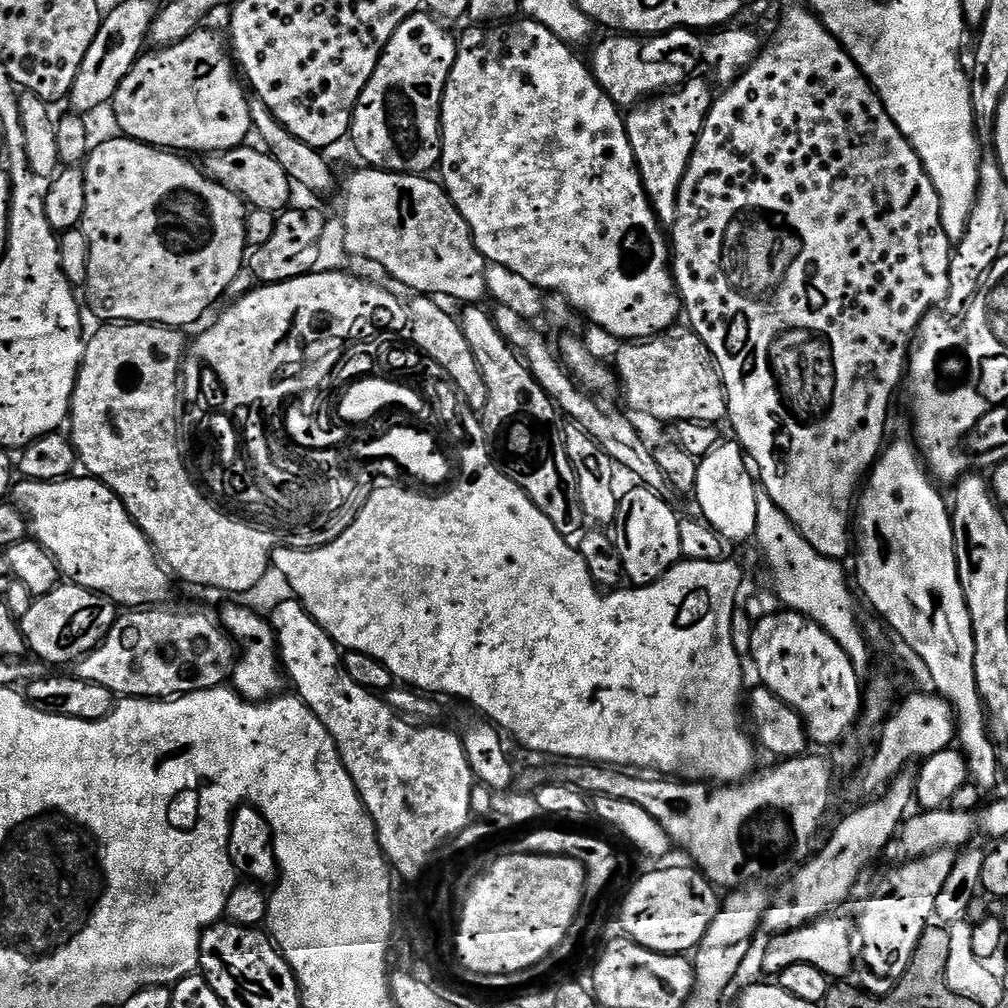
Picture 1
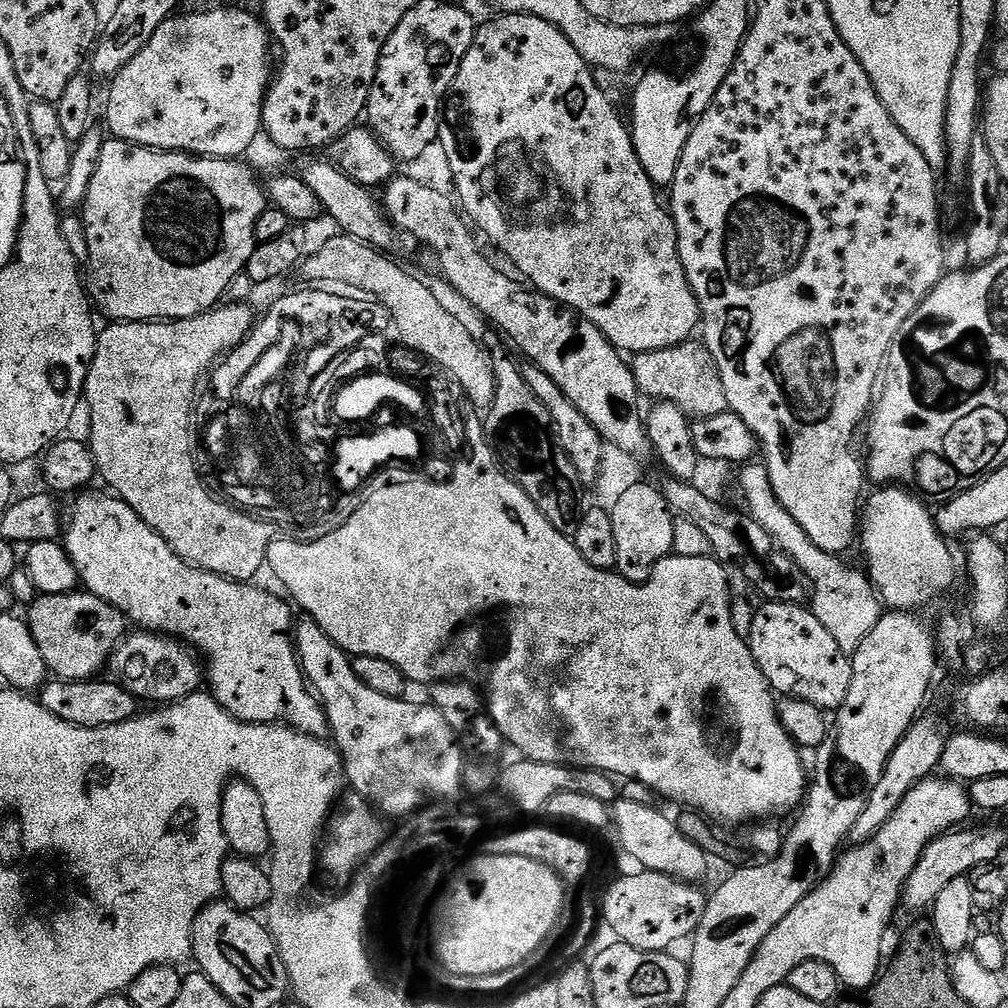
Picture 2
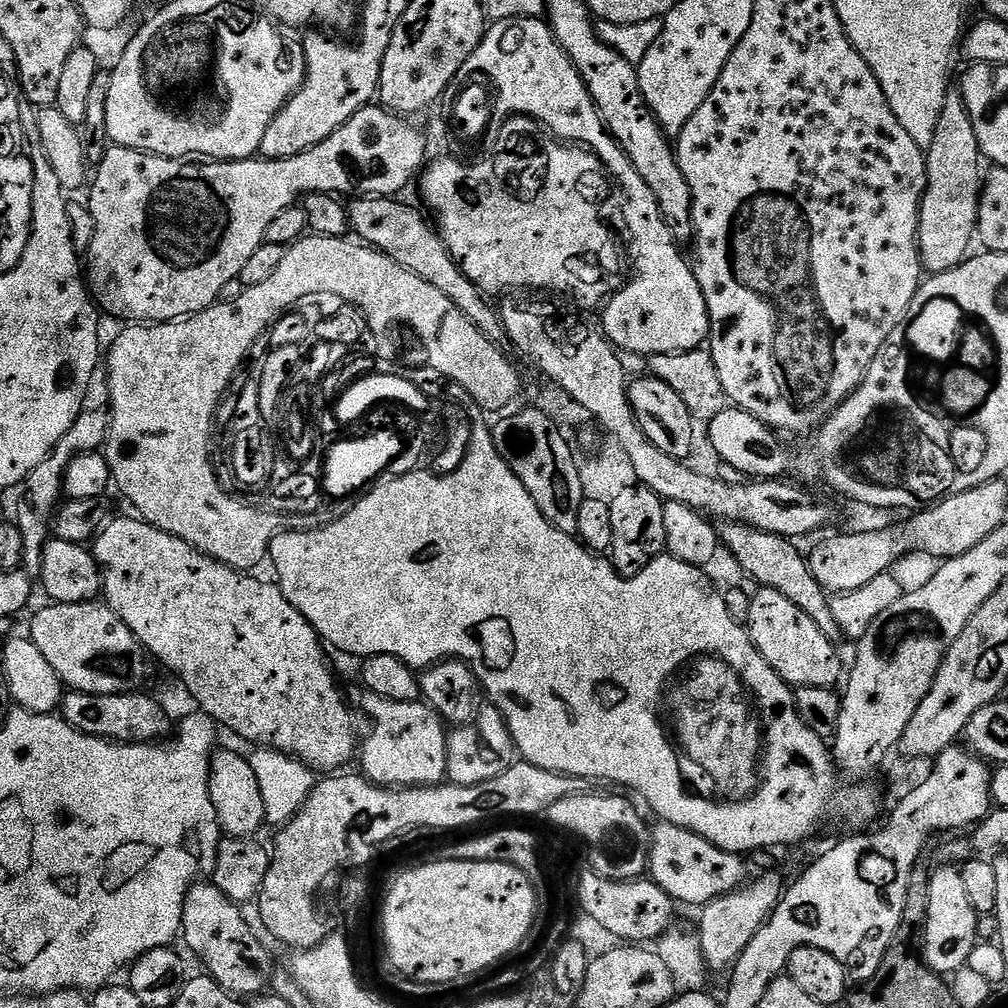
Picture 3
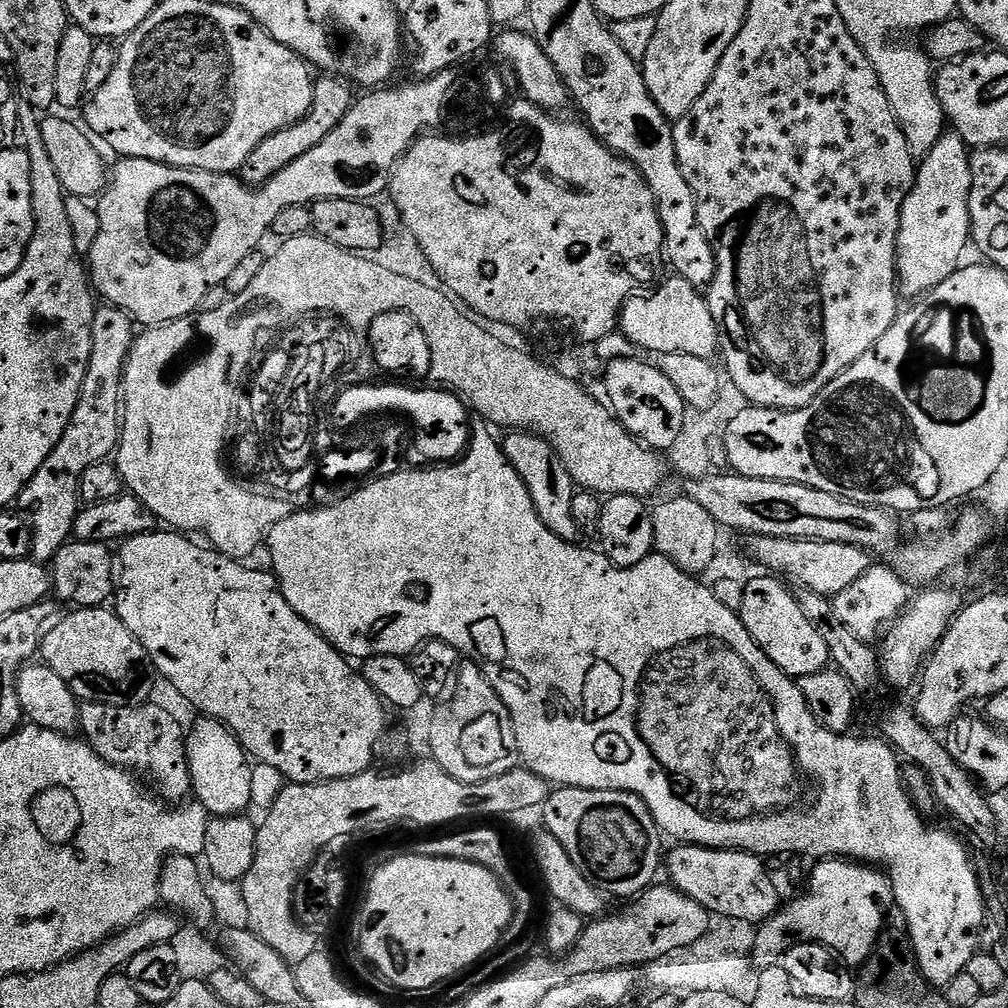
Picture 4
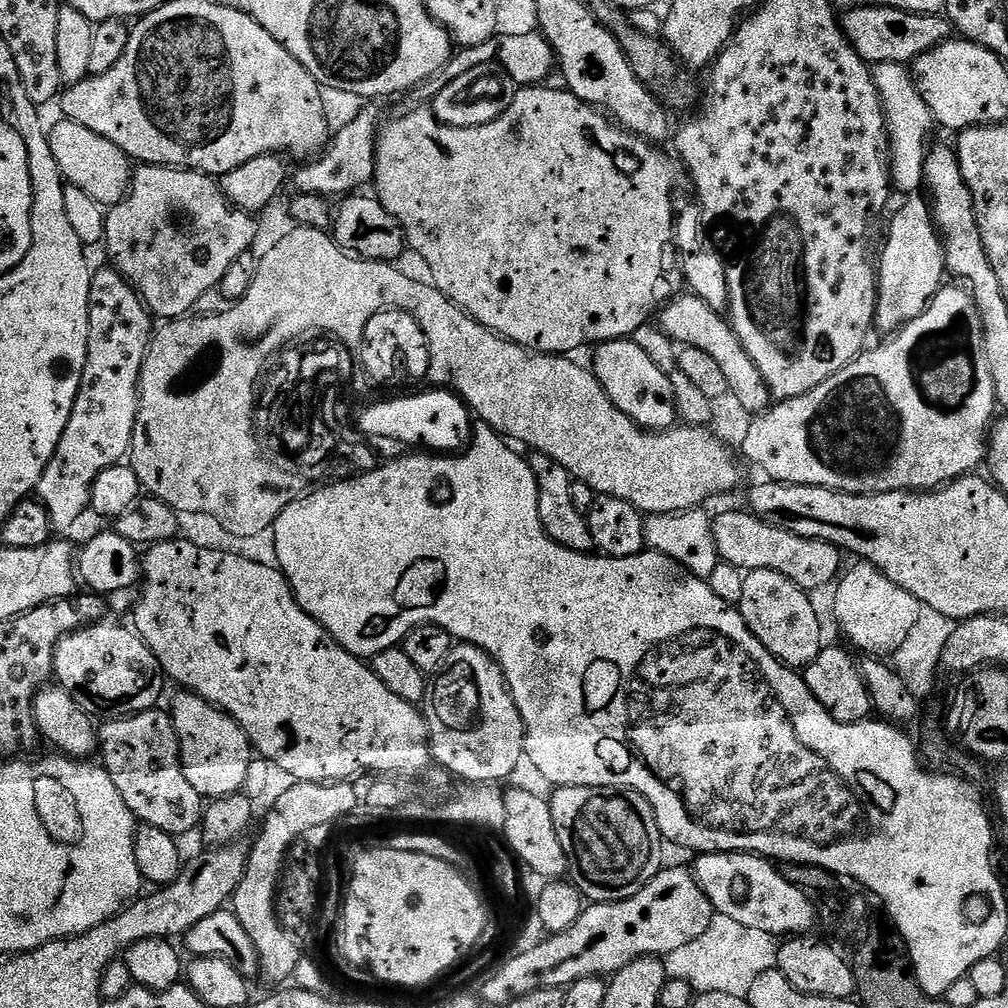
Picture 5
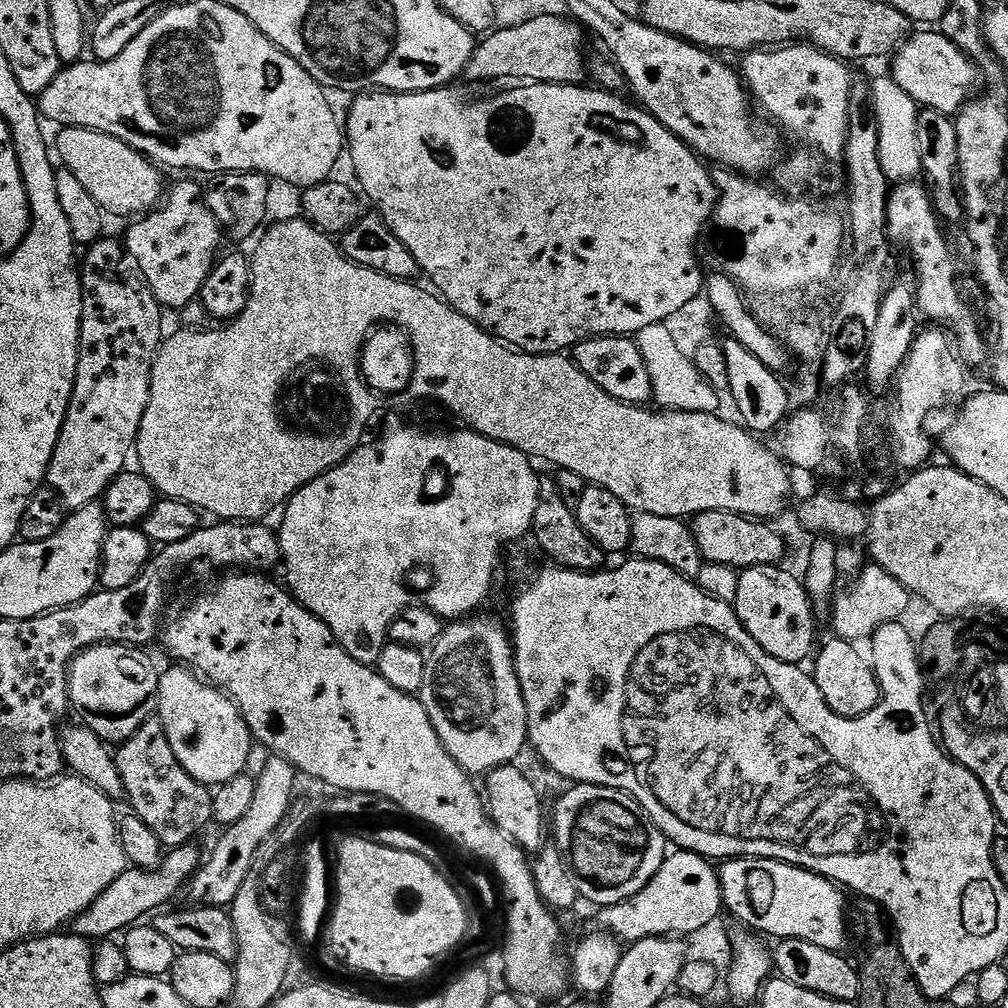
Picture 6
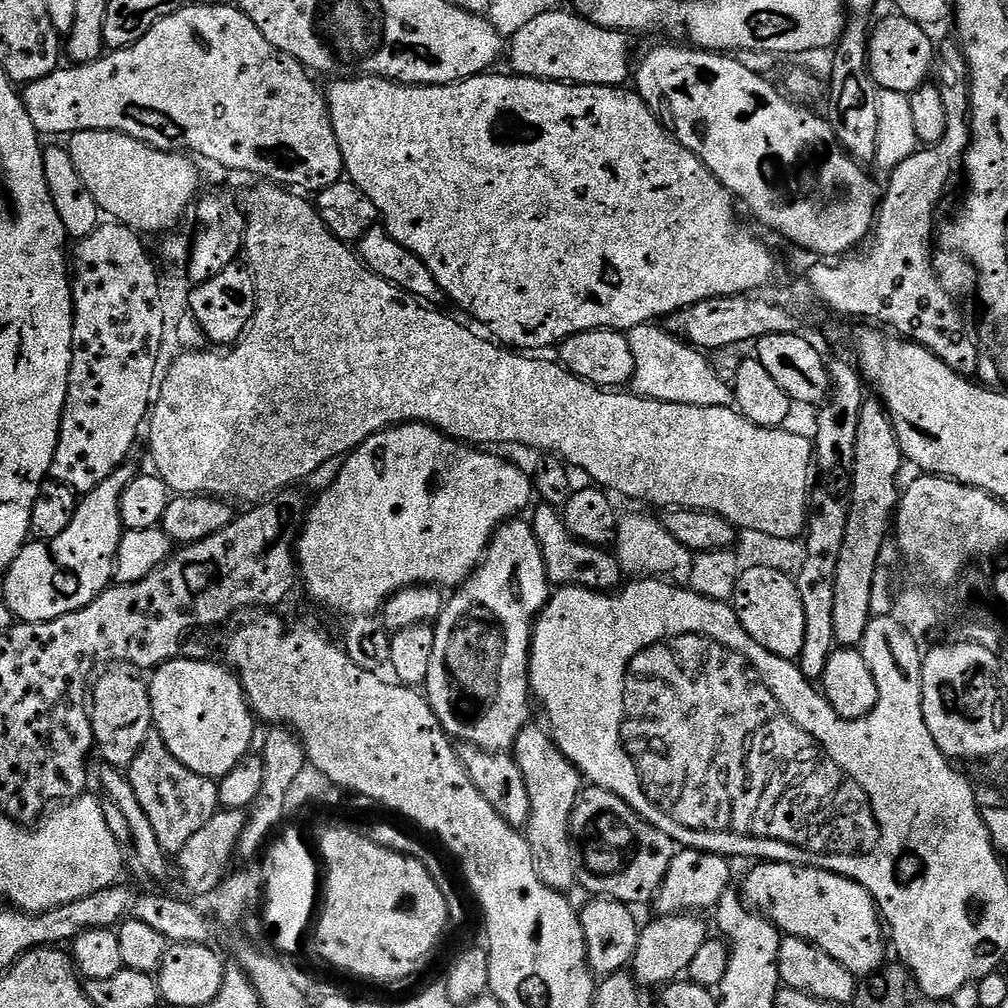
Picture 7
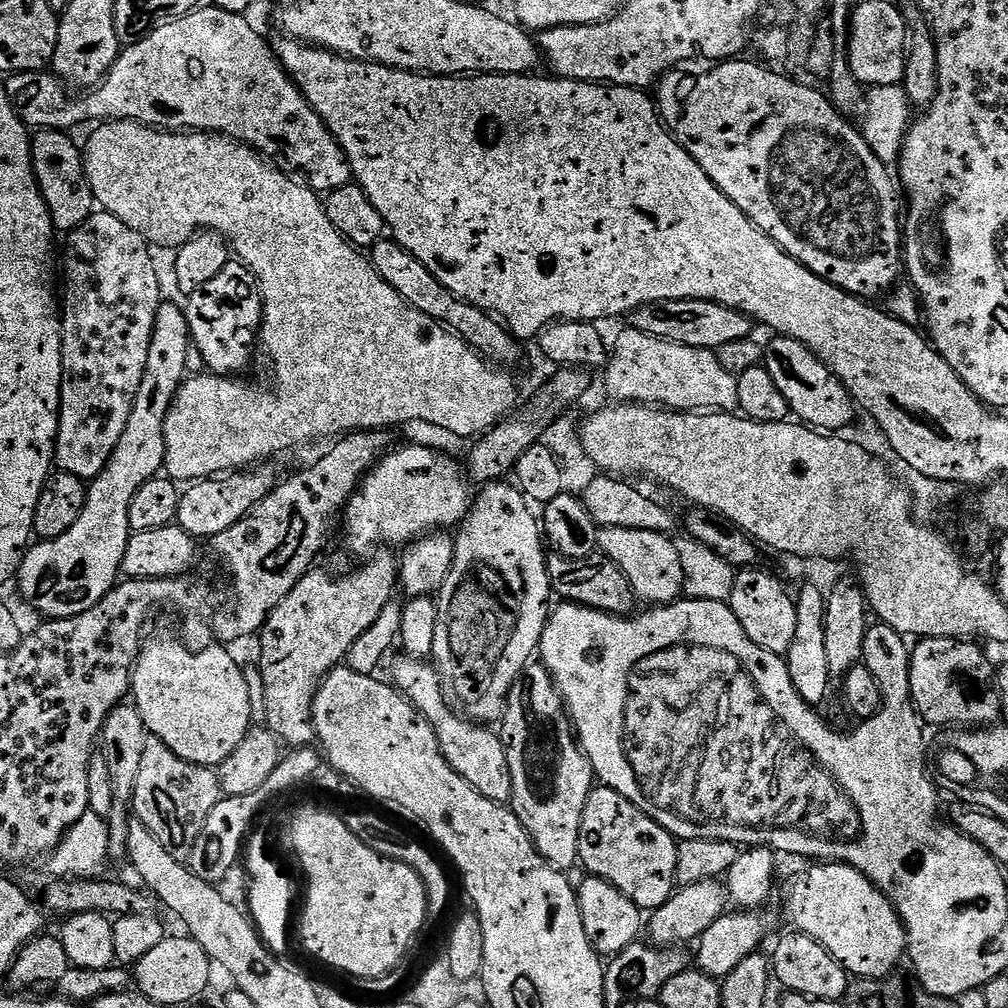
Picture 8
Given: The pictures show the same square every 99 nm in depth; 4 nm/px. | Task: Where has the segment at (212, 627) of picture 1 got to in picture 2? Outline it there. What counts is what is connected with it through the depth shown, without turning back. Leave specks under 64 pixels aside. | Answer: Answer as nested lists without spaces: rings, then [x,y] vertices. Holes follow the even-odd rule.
[[[143,630],[125,635],[112,653],[110,668],[116,671],[115,679],[123,684],[137,701],[153,700],[153,705],[177,704],[201,691],[206,684],[206,668],[201,657],[189,645]]]

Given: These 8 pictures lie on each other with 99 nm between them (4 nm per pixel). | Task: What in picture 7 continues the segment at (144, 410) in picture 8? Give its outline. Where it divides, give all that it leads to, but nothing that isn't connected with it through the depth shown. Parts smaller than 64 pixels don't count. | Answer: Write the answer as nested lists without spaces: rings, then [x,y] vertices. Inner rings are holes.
[[[121,466],[106,478],[94,490],[83,493],[82,499],[76,505],[74,518],[70,518],[70,526],[58,534],[53,540],[37,540],[24,545],[24,549],[14,558],[14,562],[8,571],[3,573],[4,592],[2,598],[8,604],[13,617],[17,621],[33,624],[34,622],[46,622],[54,618],[62,618],[62,614],[70,614],[82,610],[94,598],[98,598],[113,583],[116,574],[116,555],[120,538],[126,529],[120,517],[120,499],[122,490],[130,486],[130,482],[138,475],[137,469]]]

